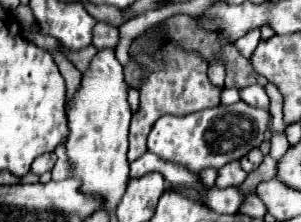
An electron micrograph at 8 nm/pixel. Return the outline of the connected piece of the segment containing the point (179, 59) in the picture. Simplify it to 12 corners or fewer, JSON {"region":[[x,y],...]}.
{"region":[[176,45],[130,53],[150,75],[130,123],[128,161],[148,151],[160,115],[220,105],[208,63]]}

